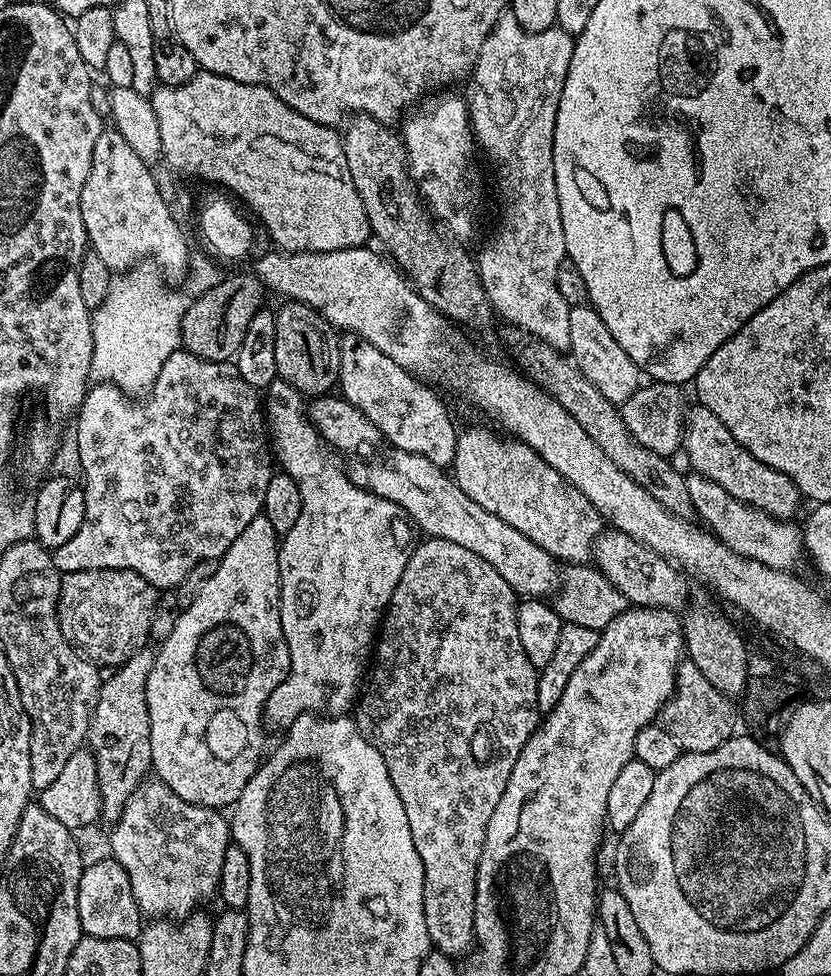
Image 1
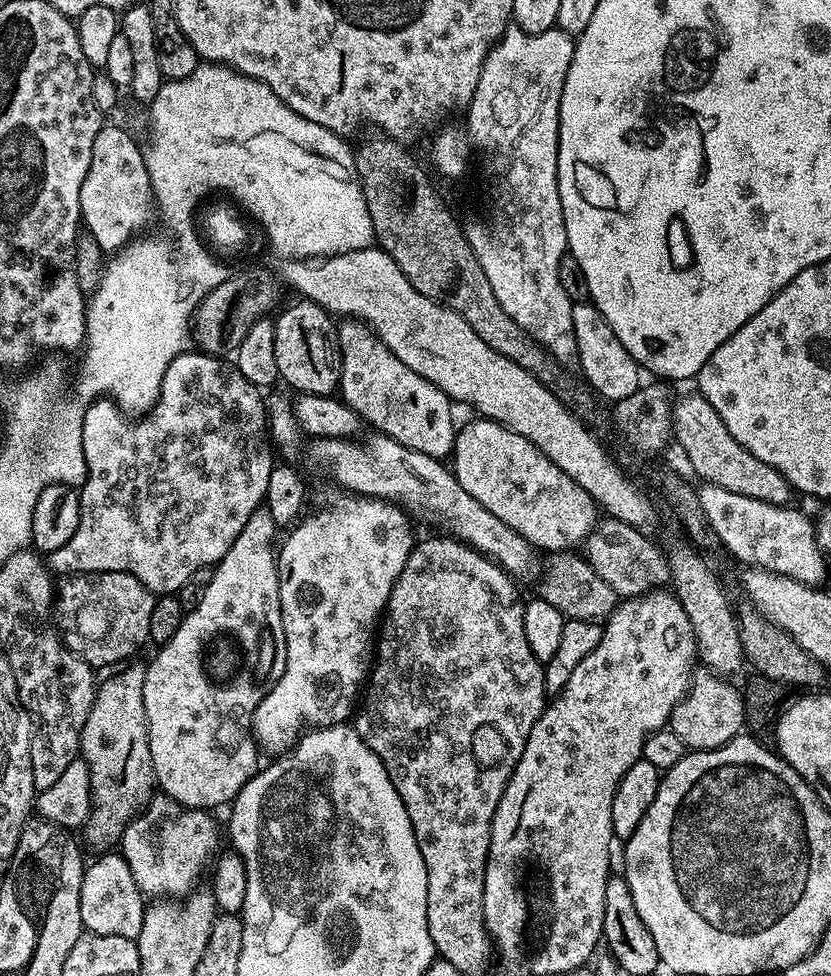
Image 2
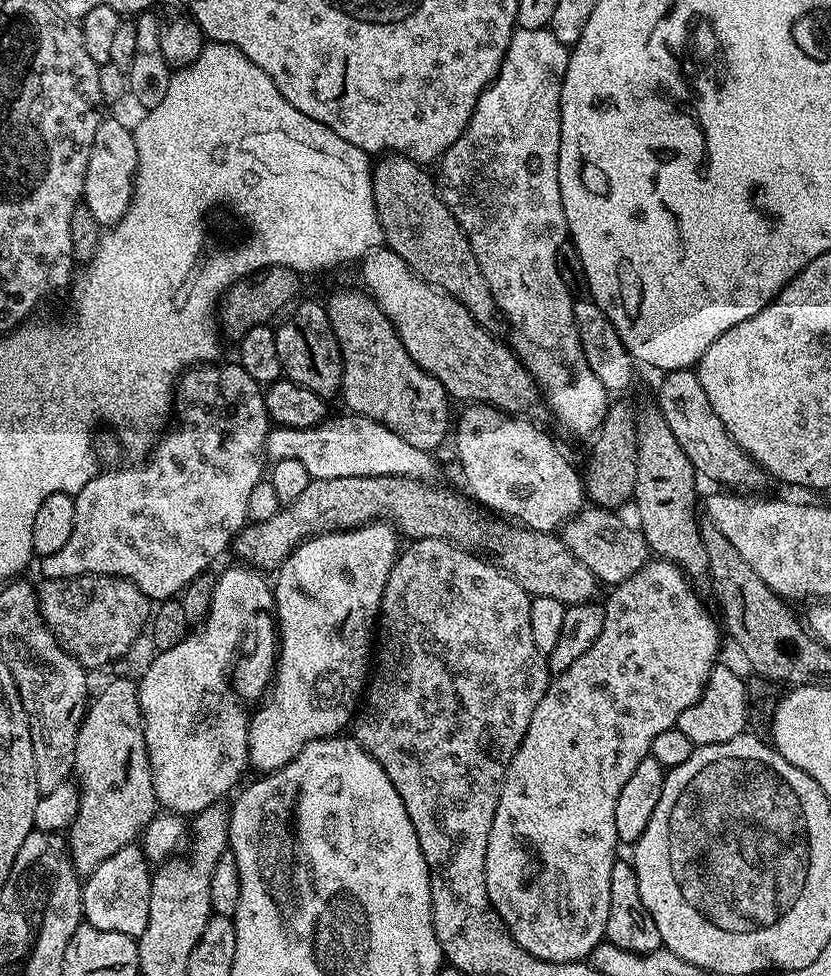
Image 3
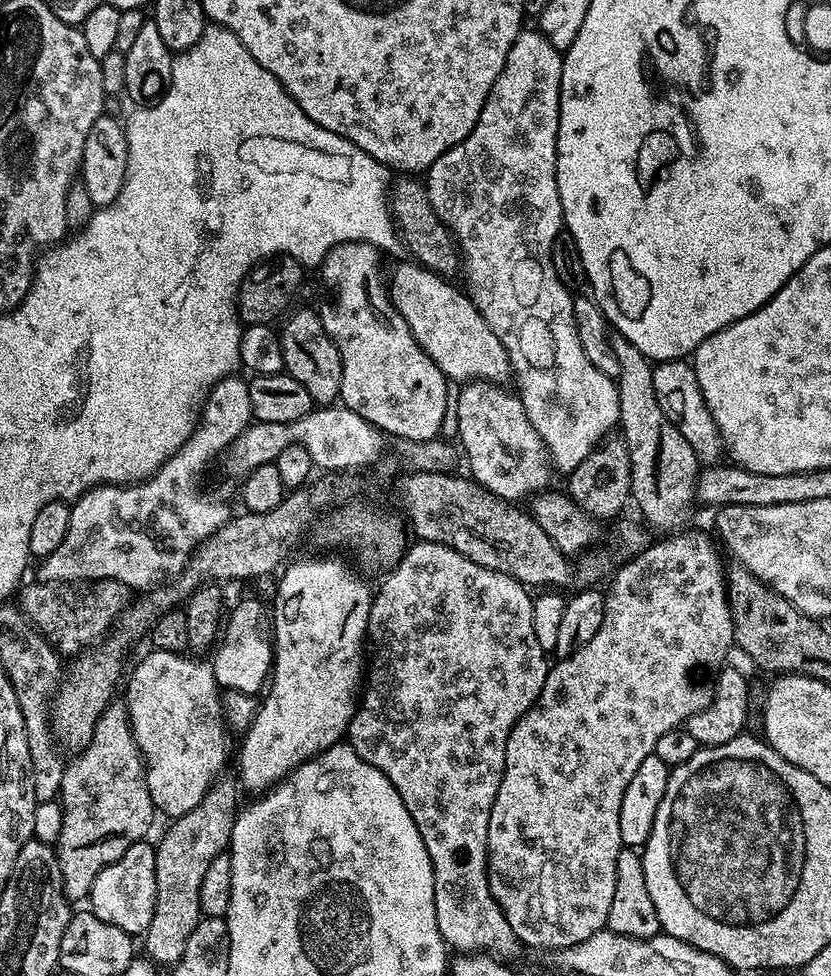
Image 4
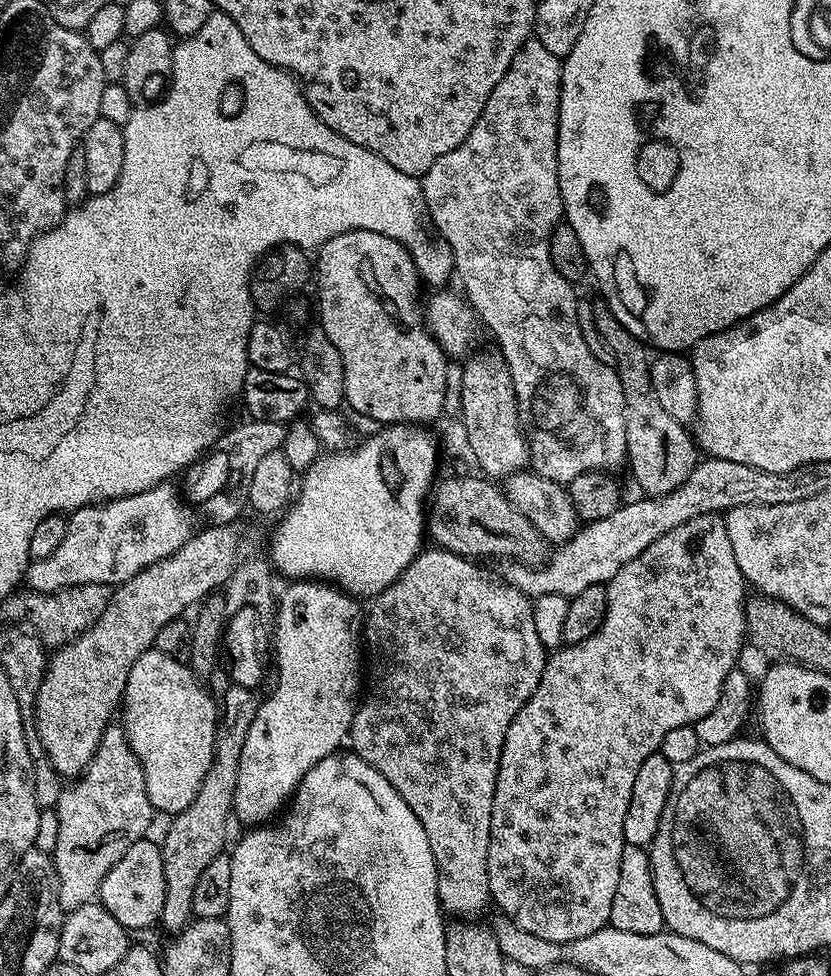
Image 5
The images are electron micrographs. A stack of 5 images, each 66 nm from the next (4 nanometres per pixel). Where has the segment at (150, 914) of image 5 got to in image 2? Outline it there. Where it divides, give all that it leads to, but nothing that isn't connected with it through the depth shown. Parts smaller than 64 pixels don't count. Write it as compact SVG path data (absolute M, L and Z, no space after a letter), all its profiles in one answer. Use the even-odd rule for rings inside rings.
M100 854L96 861L89 863L84 869L82 878L82 890L80 891L80 909L82 910L82 922L85 929L94 934L114 934L118 938L136 939L136 935L142 930L142 918L146 907L145 893L141 892L138 882L134 882L134 874L130 874L130 866L125 862L123 855L108 856L112 854Z

